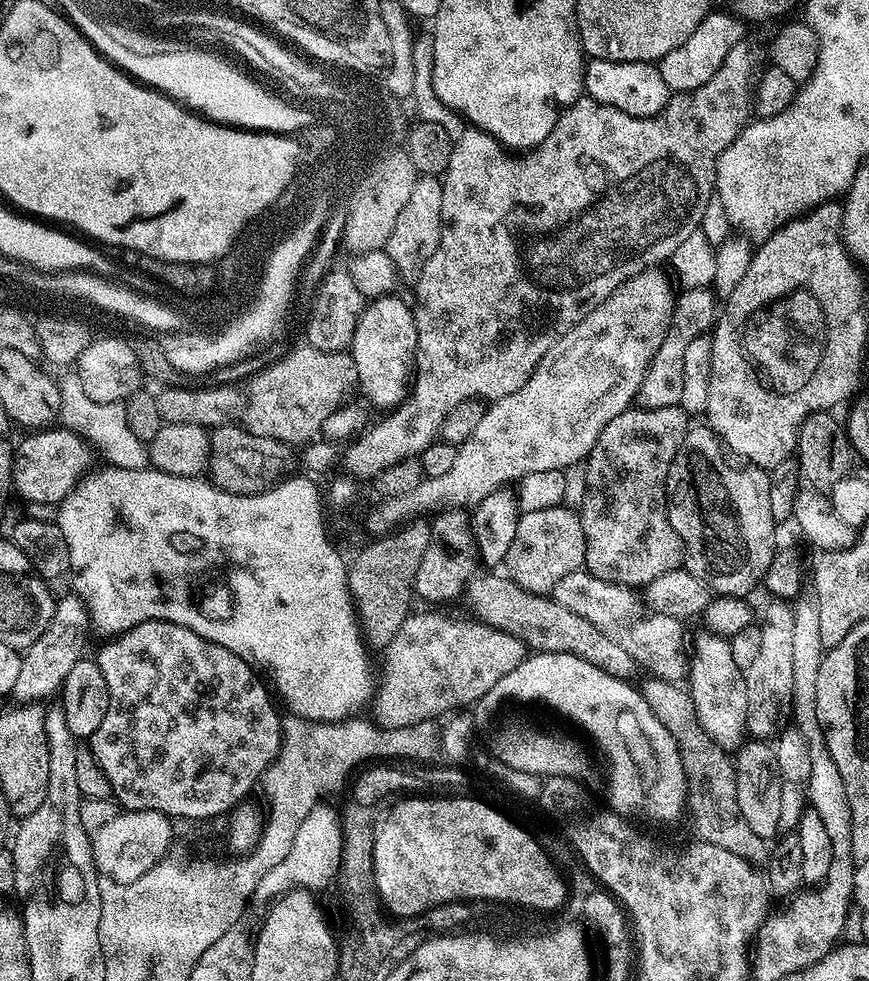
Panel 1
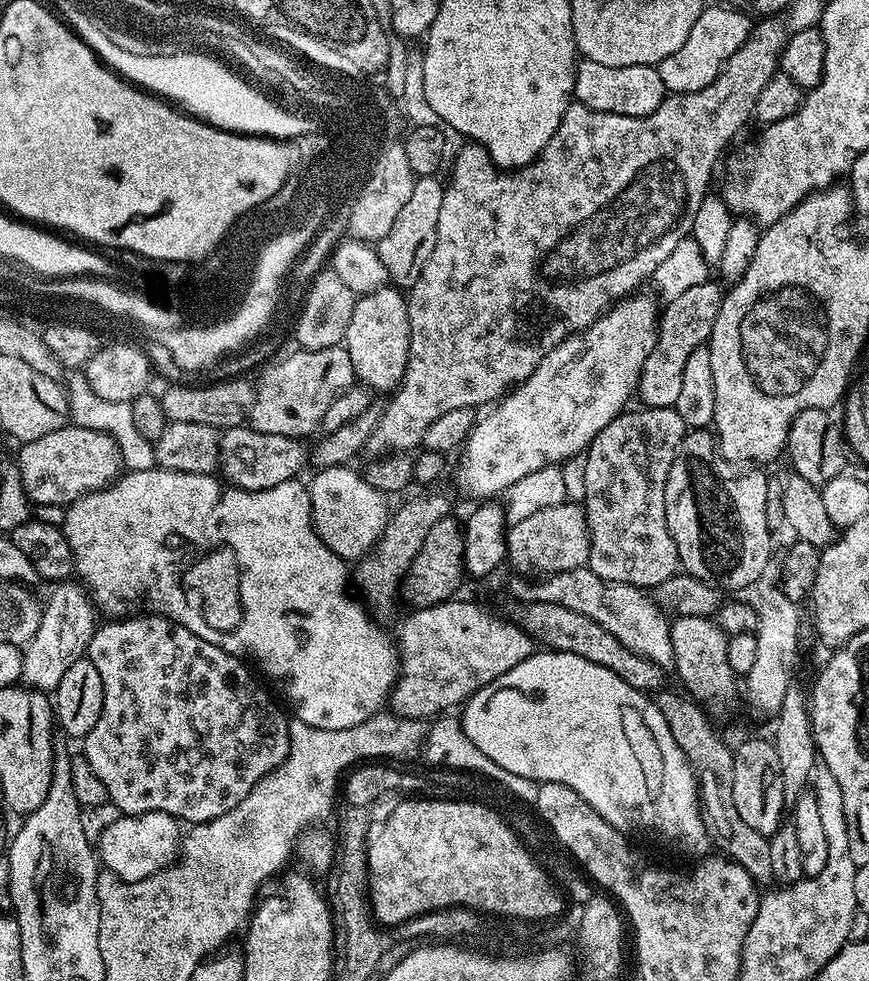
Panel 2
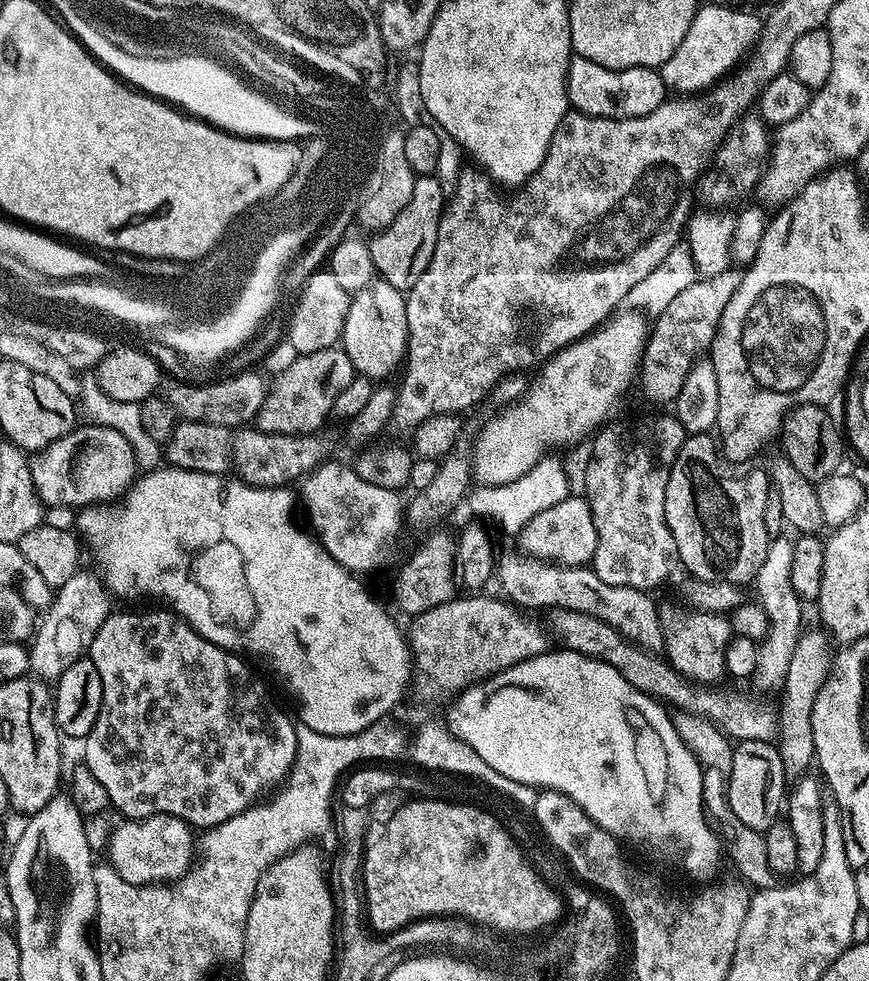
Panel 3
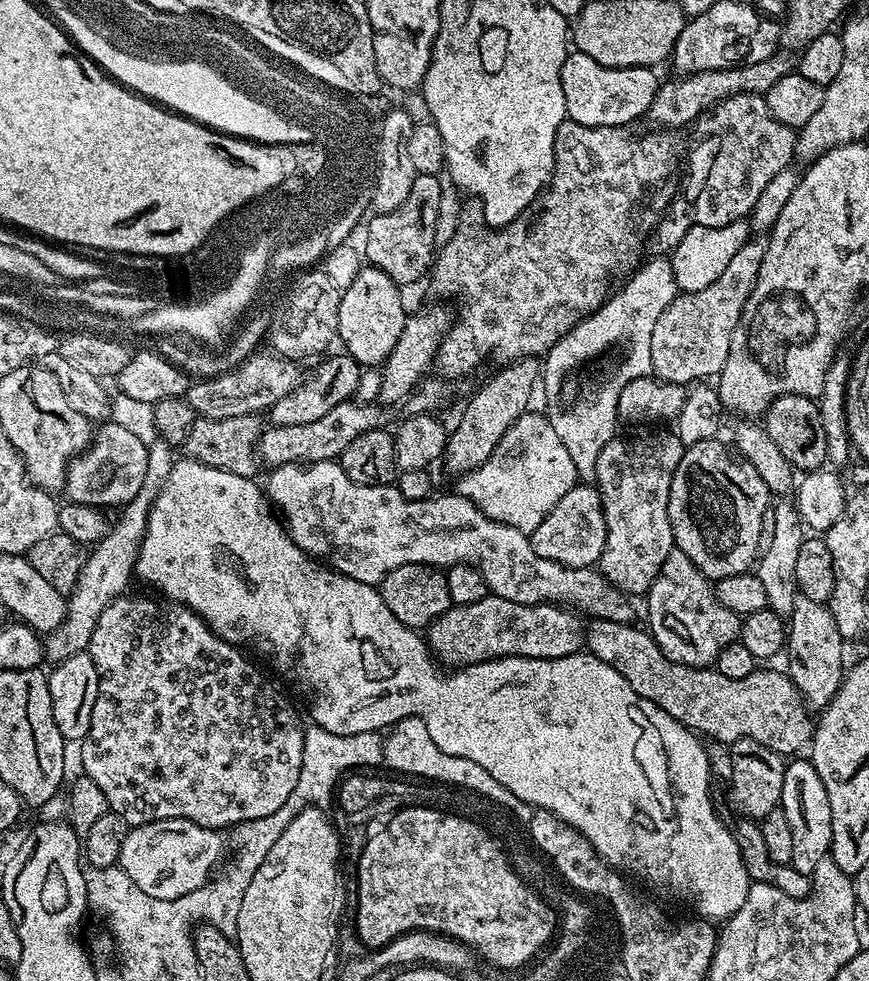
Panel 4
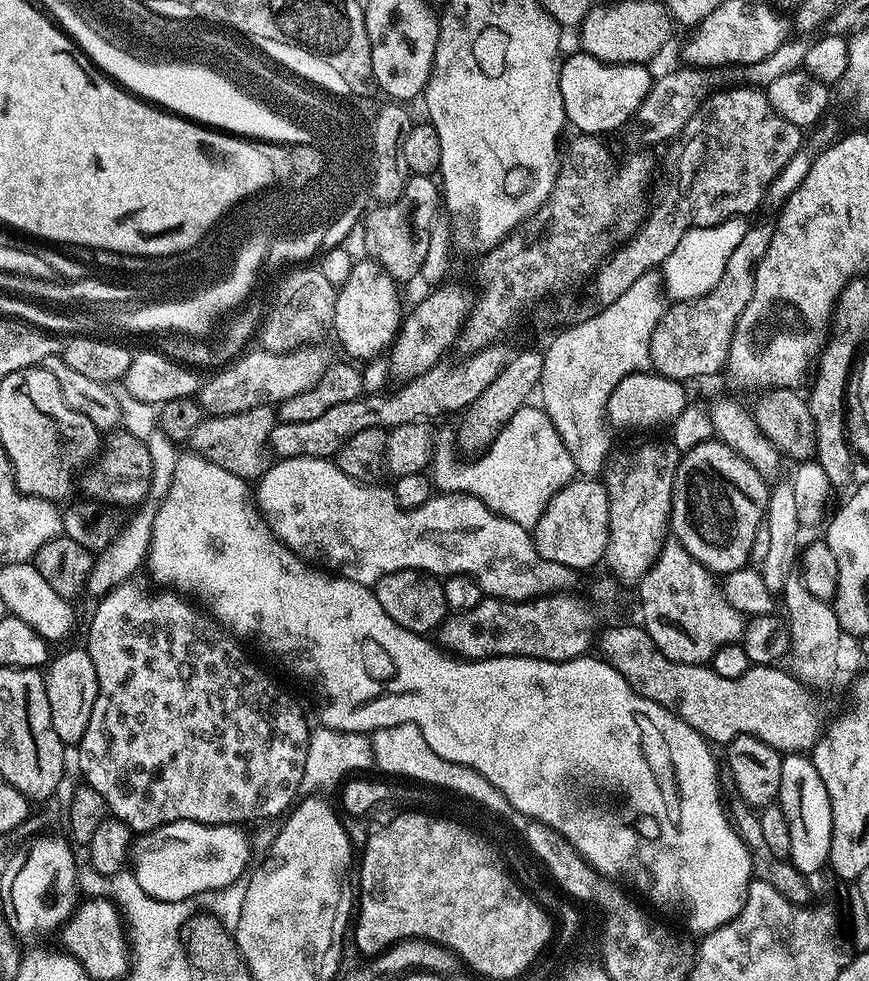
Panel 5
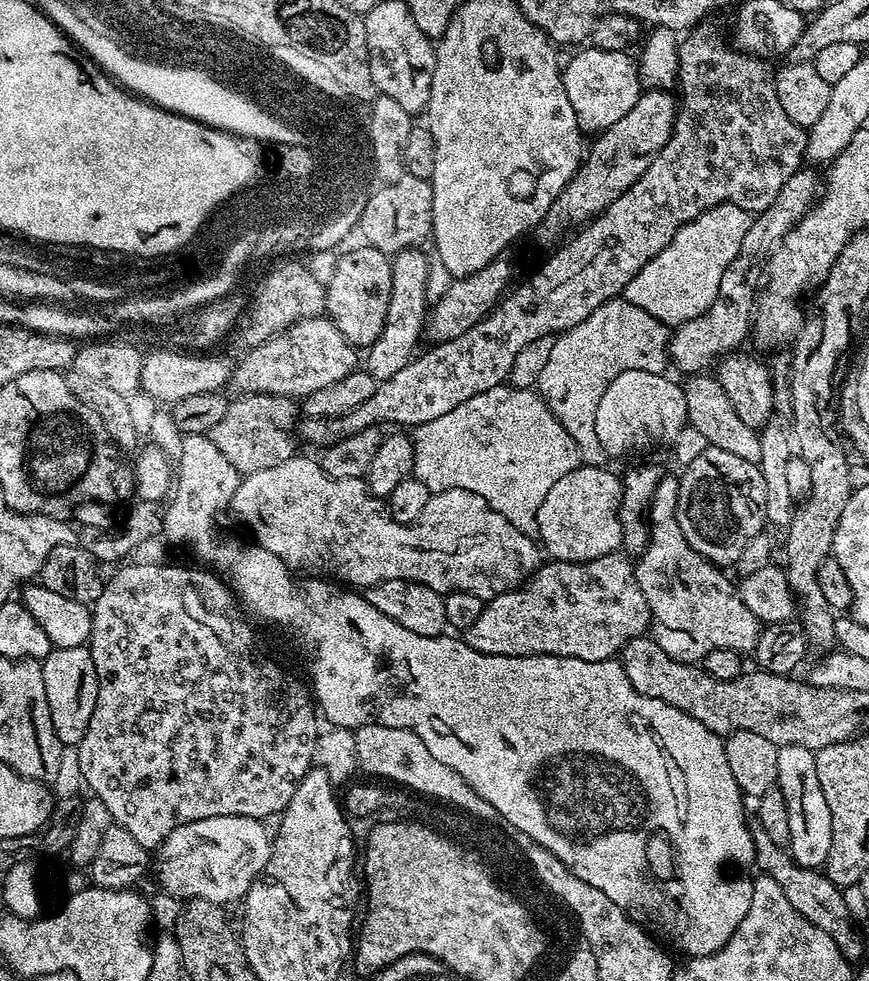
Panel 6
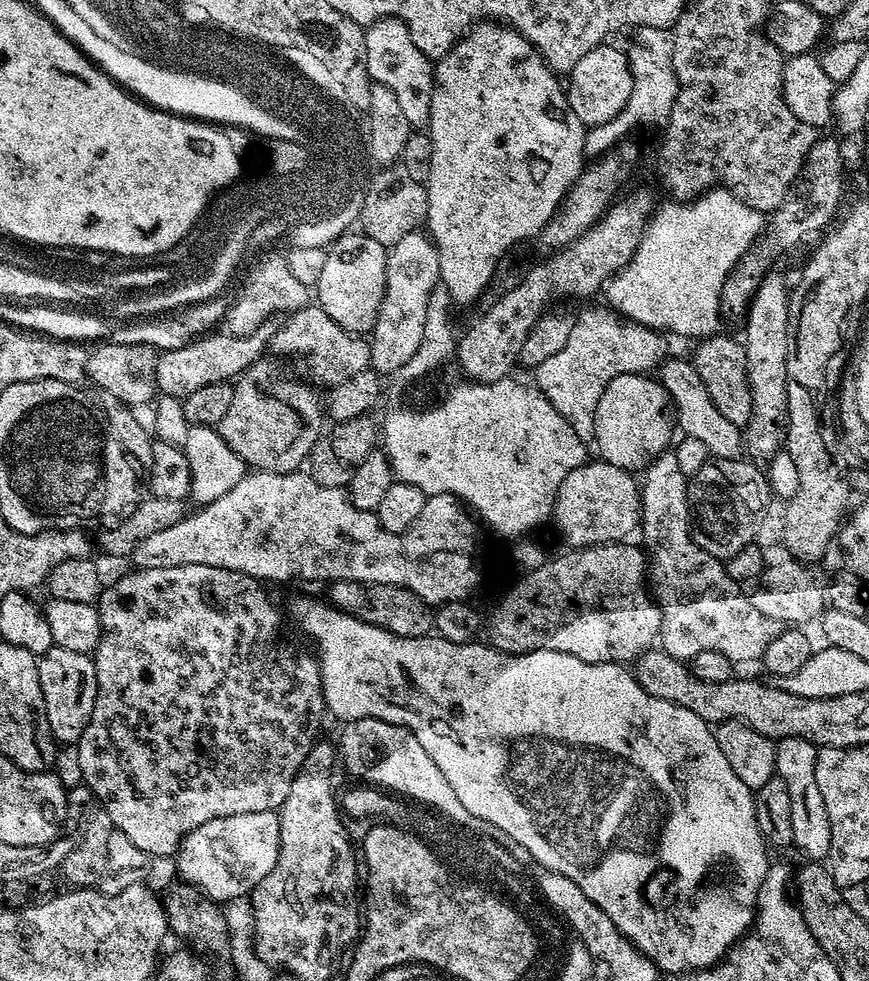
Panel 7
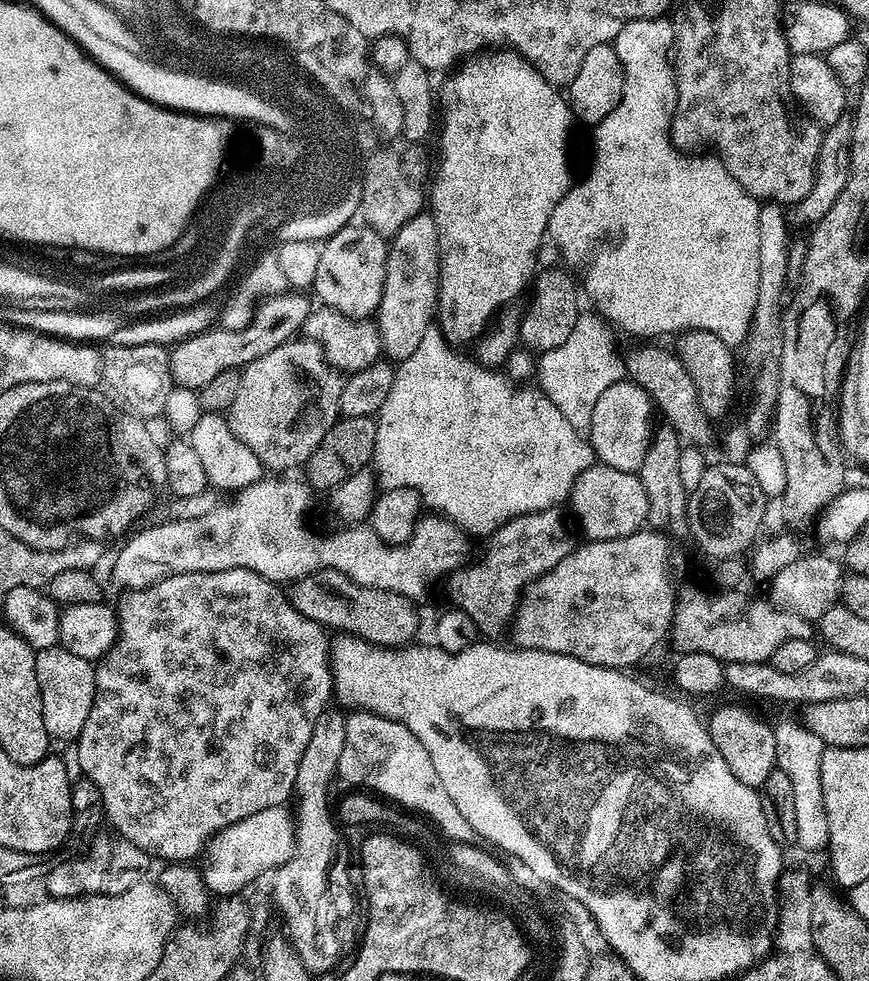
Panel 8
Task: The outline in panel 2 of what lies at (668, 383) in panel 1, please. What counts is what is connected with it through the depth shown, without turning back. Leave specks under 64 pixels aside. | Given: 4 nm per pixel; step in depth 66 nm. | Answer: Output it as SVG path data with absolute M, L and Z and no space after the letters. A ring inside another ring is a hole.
M709 280L690 287L685 293L678 294L677 298L665 303L658 320L654 350L650 352L650 357L646 358L637 384L637 397L640 396L640 402L645 407L675 407L689 354L696 348L703 347L712 335L713 324L720 313L723 293L723 289L715 285L715 281Z

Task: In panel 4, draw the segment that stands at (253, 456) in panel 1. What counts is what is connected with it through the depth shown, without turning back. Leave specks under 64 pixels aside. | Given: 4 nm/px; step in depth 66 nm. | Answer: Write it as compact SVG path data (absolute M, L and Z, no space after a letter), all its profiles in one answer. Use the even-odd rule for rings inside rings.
M355 399L343 400L334 410L315 422L303 426L268 426L257 444L257 455L268 463L269 469L287 464L317 464L323 460L336 460L358 434L366 434L372 428L381 427L385 409L379 403L362 404Z

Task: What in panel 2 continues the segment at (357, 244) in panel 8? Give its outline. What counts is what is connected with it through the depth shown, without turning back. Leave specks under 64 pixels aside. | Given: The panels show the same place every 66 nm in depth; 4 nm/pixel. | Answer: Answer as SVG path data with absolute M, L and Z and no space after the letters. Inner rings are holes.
M385 286L359 297L350 318L346 347L355 379L373 393L391 393L400 387L408 368L410 322L408 302L403 291Z

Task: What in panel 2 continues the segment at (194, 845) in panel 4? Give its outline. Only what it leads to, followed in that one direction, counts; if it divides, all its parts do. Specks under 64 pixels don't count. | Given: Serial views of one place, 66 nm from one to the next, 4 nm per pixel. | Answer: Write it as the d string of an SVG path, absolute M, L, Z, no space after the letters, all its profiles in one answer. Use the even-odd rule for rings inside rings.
M161 811L144 815L121 815L103 831L96 846L99 861L103 867L114 873L120 880L142 881L156 872L173 865L179 857L182 846L182 831L179 821Z

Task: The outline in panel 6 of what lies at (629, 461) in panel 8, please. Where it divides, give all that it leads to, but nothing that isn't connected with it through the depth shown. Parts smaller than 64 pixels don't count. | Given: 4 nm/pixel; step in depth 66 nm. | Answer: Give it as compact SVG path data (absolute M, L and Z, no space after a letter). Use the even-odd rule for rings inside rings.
M628 370L623 371L618 377L614 378L613 382L610 382L610 386L606 388L606 392L602 394L602 399L598 402L598 409L595 415L595 430L598 435L598 442L601 442L602 448L607 457L612 458L612 456L624 456L630 454L636 450L646 448L648 446L656 446L658 444L665 444L665 446L671 446L676 443L678 434L681 433L684 427L688 424L688 411L686 410L686 396L683 390L683 385L677 381L674 382L672 379L667 377L665 373L652 374L650 371L644 370Z

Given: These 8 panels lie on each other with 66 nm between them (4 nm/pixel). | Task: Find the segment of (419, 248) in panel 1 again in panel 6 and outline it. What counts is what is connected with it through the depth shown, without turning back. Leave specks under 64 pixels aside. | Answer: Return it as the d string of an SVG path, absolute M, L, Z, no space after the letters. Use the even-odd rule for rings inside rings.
M408 175L396 188L384 189L376 196L376 201L368 205L364 221L358 225L358 232L364 235L363 243L377 248L389 258L407 248L420 248L423 240L432 235L432 215L434 214L434 194L431 183L422 178Z

